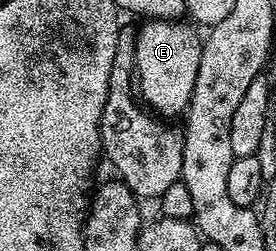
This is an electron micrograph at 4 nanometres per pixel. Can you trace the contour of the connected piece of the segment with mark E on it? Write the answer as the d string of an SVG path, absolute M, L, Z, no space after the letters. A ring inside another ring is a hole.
M146 18L142 23L141 28L136 28L133 44L135 87L140 102L161 117L184 116L195 89L195 76L199 73L202 36L197 36L198 28L192 22L181 19Z

